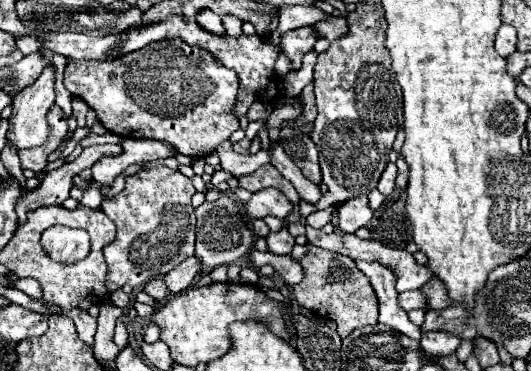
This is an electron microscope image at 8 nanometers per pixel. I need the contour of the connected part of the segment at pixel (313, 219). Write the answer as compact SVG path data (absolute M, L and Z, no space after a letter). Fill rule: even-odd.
M330 208L312 212L310 216L306 216L306 224L310 224L312 228L322 228L324 224L328 224L328 220L330 220Z

